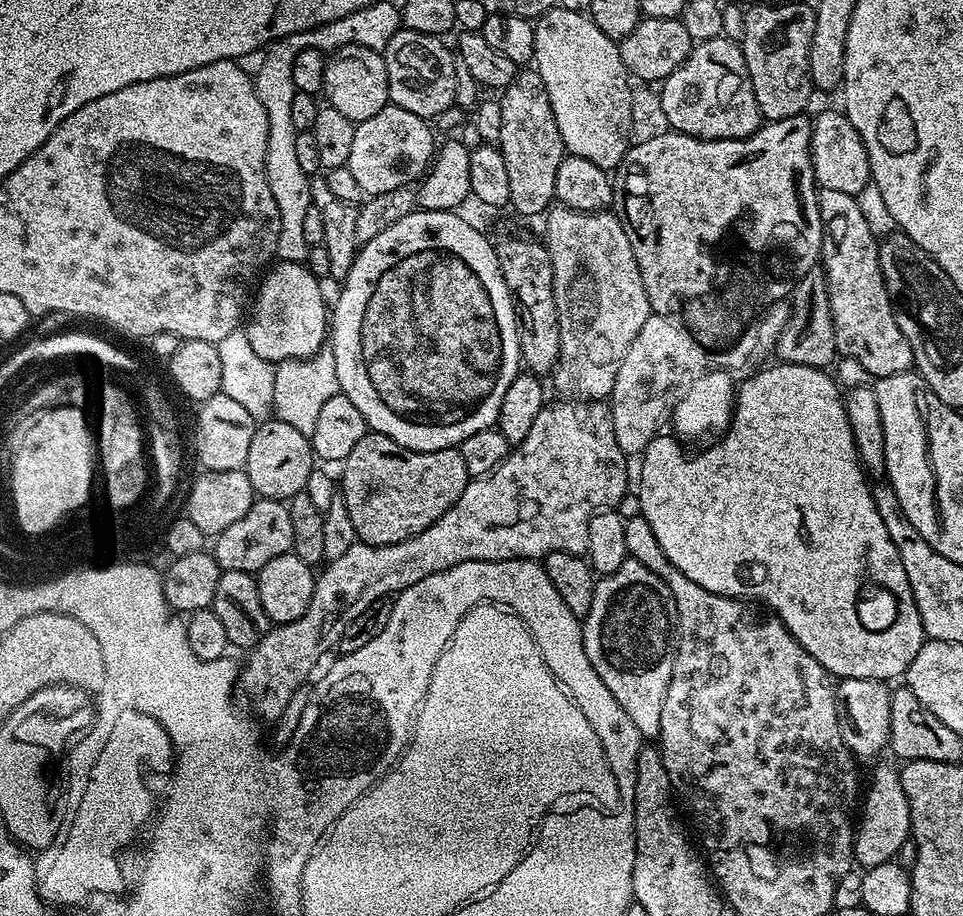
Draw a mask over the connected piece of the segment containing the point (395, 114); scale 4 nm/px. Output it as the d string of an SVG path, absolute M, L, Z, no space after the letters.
M390 102L378 110L374 118L366 118L356 124L354 143L346 167L368 196L398 190L419 181L428 171L434 155L432 136L433 129L425 117L410 114L410 110L402 110Z

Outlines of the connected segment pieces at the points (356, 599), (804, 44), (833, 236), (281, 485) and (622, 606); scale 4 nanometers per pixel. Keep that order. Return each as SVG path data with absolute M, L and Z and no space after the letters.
M575 398L557 399L557 404L552 402L545 403L544 408L538 414L538 418L534 418L534 426L530 426L530 434L526 434L526 438L522 438L522 442L515 445L505 456L504 461L497 466L489 476L478 476L469 479L466 490L462 490L462 494L458 498L458 502L454 502L454 506L450 506L450 510L446 510L446 514L442 514L442 518L438 518L438 522L434 522L426 530L422 530L422 534L418 534L414 538L406 538L402 542L394 542L393 544L362 544L355 543L350 546L350 550L346 551L342 557L337 560L329 560L323 565L324 573L316 576L316 585L314 586L314 594L310 598L310 606L306 606L306 614L302 614L302 618L294 618L294 622L286 622L269 627L266 635L262 638L262 642L258 642L247 653L248 661L244 664L244 669L239 669L240 688L244 691L244 696L248 699L248 704L252 707L252 712L256 716L261 716L264 720L280 720L284 716L284 711L288 708L288 703L296 696L296 691L303 686L308 680L308 675L316 668L316 663L327 654L331 648L335 649L340 643L342 634L346 630L346 626L350 626L350 622L354 622L354 618L358 618L358 614L362 614L362 610L366 610L366 606L370 606L376 600L382 600L398 594L402 590L406 590L410 586L414 586L414 582L422 582L422 578L430 578L430 574L438 574L440 570L450 570L450 566L458 566L458 562L470 562L471 560L519 560L521 558L543 558L549 556L552 552L569 552L575 556L584 556L588 551L588 519L595 512L612 510L617 507L629 495L628 488L628 460L629 457L618 446L618 442L614 438L614 430L612 429L612 418L607 407L601 406L596 402L585 402Z
M811 3L756 4L745 11L744 38L739 45L754 86L754 98L758 98L758 110L765 121L790 118L805 111L813 92L809 87L808 51L815 25L816 10Z
M820 188L818 195L824 227L822 267L837 353L862 362L865 373L872 378L909 371L913 367L910 342L892 315L892 300L880 269L878 236L871 232L869 223L863 218L857 197L825 188Z
M269 418L257 427L250 442L250 454L246 454L243 470L250 478L250 486L257 497L287 502L304 491L306 482L314 471L312 441L286 422Z
M629 558L614 570L614 574L597 579L594 602L590 602L590 614L583 617L582 627L586 658L590 658L590 666L598 670L598 678L606 682L606 690L614 694L614 702L626 710L634 726L638 726L641 737L659 737L662 702L666 698L674 655L674 609L666 582L642 566L642 562Z

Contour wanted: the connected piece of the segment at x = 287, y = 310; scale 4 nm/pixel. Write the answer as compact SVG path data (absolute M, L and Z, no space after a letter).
M280 262L263 273L246 320L254 354L273 362L304 360L325 347L330 332L330 308L324 305L320 286L321 281L304 264Z

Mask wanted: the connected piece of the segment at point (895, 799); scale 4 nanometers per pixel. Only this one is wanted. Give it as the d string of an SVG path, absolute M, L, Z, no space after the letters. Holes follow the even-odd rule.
M880 764L872 772L872 785L867 785L864 800L864 813L858 816L854 828L852 854L855 863L867 870L874 866L882 866L895 861L896 856L909 843L912 835L910 822L910 802L906 798L906 790L902 790L900 773L888 764ZM868 792L868 797L867 796ZM861 864L861 866L860 866Z

